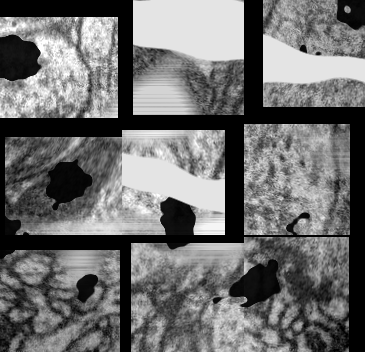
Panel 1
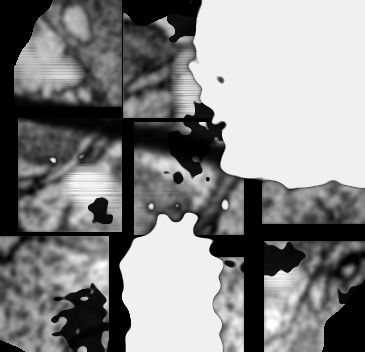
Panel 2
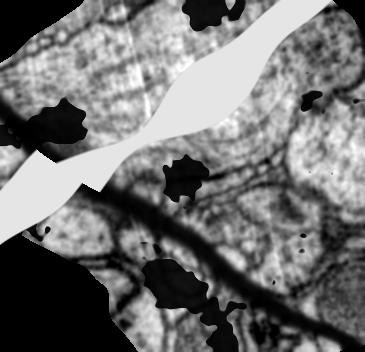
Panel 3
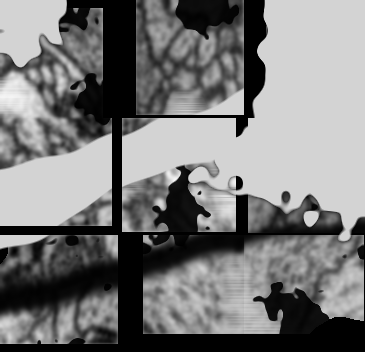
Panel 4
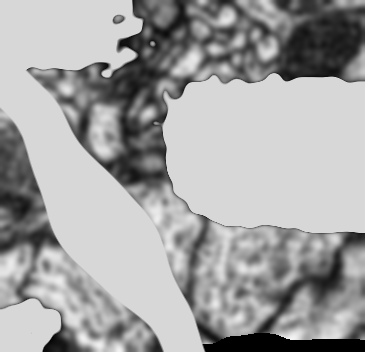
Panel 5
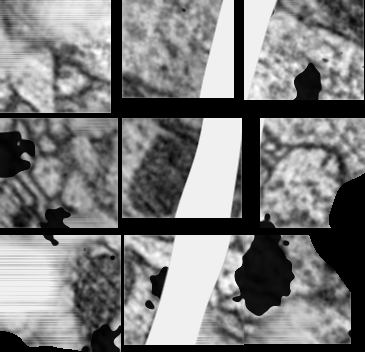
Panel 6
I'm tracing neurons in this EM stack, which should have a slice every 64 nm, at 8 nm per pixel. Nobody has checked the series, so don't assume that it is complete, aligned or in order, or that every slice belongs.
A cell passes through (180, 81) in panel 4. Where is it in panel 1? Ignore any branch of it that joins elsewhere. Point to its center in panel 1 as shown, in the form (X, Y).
(64, 307)

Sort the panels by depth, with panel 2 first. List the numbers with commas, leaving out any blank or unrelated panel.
2, 6, 1, 3, 5, 4

